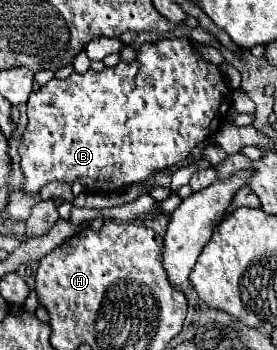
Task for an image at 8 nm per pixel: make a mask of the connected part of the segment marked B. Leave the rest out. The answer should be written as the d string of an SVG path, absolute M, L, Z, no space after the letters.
M162 38L158 42L152 42L152 44L144 44L138 48L138 56L134 62L130 64L124 64L124 62L118 62L114 68L104 68L102 72L94 72L94 70L88 70L84 74L70 74L66 80L58 80L58 78L52 78L48 84L42 86L42 90L38 92L32 92L30 94L30 100L28 100L28 128L24 132L24 138L22 138L22 144L20 144L20 158L22 158L22 170L26 174L26 184L24 184L24 190L26 192L38 192L42 186L46 186L48 182L52 180L60 180L60 182L66 182L66 184L72 184L76 178L80 178L84 190L90 190L90 186L98 186L102 184L104 188L108 190L118 190L118 188L124 188L126 184L134 184L134 182L142 182L146 180L152 172L158 172L158 170L164 170L168 166L174 166L178 162L182 162L194 146L198 146L198 142L202 142L204 138L208 138L212 132L218 130L222 118L228 118L228 110L230 110L230 104L232 104L232 92L226 84L226 78L222 74L222 70L218 66L214 66L212 62L204 60L192 46L190 38Z

